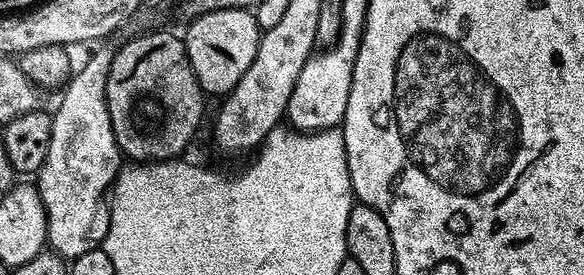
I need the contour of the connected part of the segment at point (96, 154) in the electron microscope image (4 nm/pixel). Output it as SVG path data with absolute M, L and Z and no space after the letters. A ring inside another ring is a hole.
M112 48L95 50L85 66L70 76L57 110L51 113L51 147L47 147L47 159L43 159L43 167L35 175L47 215L47 245L62 259L87 255L87 251L104 242L109 230L106 197L123 168L123 154L111 127L111 111L107 111L107 75L113 54Z

